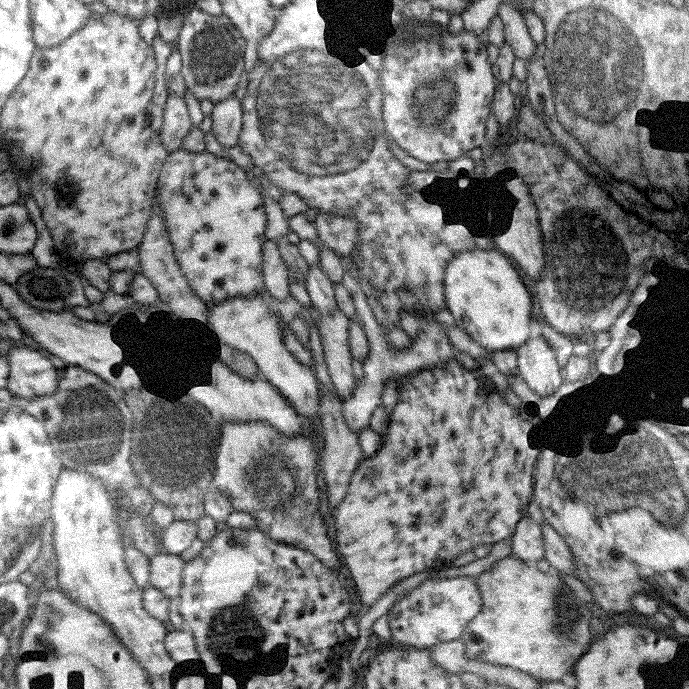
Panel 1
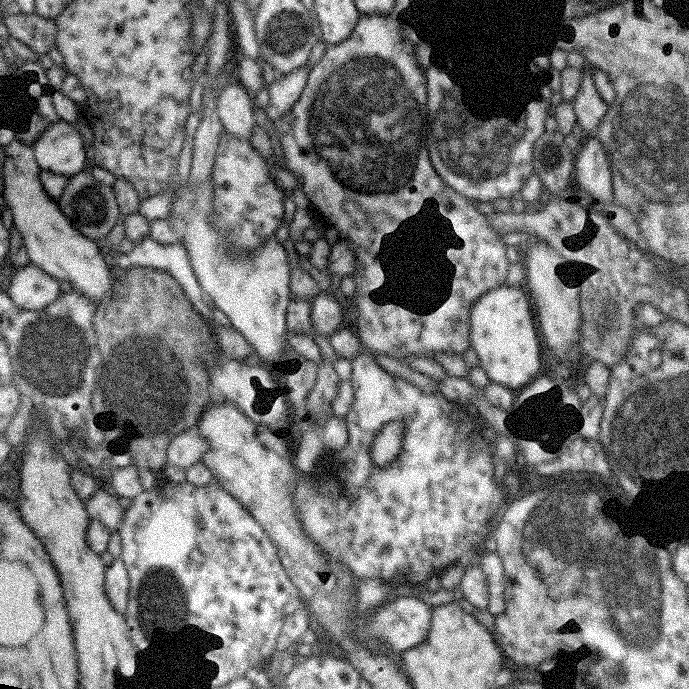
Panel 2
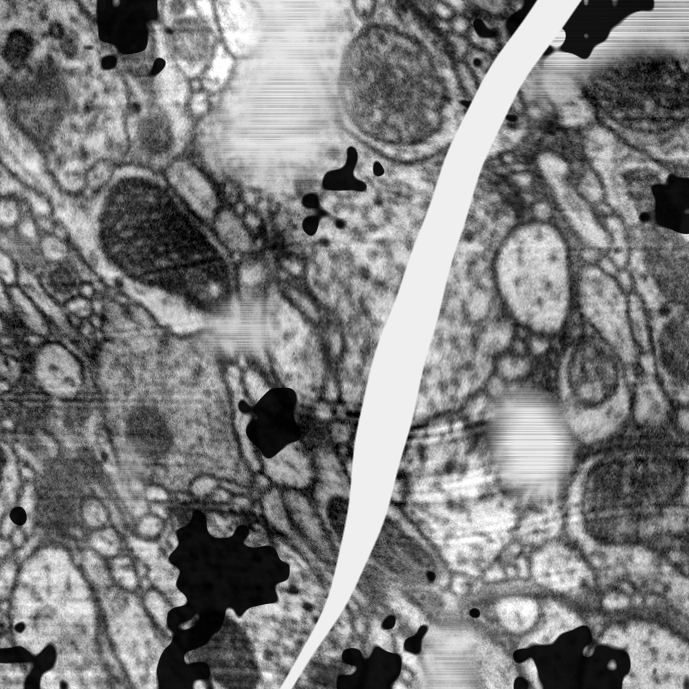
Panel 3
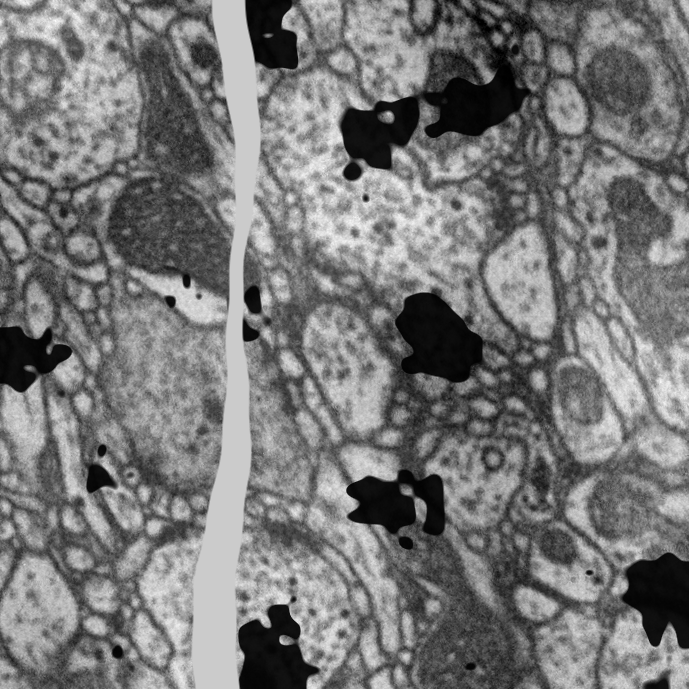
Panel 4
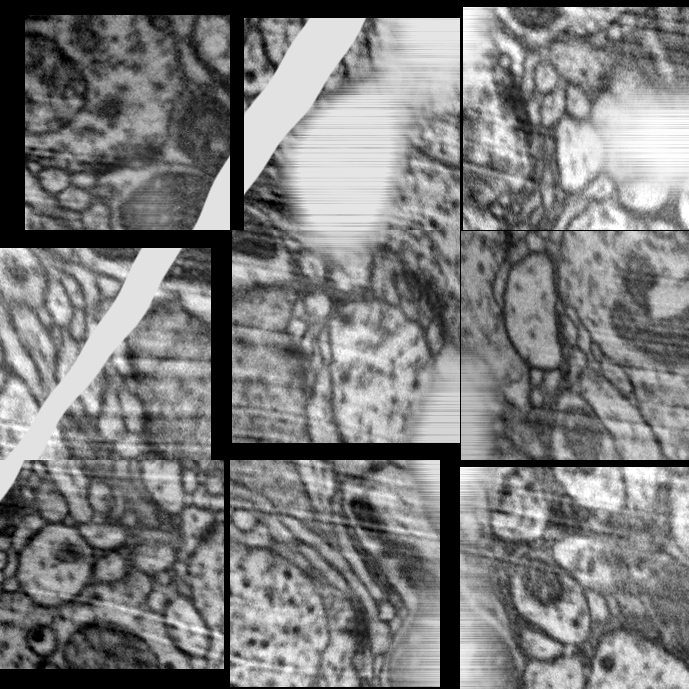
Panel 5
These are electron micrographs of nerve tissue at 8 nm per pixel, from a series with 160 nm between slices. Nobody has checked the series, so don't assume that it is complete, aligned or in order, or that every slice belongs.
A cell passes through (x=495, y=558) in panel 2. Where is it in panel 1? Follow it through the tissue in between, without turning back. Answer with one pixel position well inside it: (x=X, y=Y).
(x=559, y=554)

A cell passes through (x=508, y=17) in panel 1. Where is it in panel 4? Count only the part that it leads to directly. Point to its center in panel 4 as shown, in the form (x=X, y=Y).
(x=566, y=111)

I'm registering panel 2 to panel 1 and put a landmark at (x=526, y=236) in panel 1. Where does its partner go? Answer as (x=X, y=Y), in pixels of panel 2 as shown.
(x=551, y=281)

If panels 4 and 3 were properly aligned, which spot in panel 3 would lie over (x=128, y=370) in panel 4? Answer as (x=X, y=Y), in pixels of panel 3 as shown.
(x=126, y=373)

